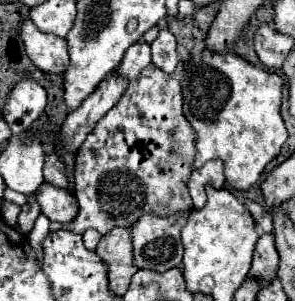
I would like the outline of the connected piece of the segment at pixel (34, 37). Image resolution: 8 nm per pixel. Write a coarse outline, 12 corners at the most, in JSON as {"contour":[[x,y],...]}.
{"contour":[[29,19],[19,27],[29,59],[45,73],[69,67],[63,37],[39,31]]}

